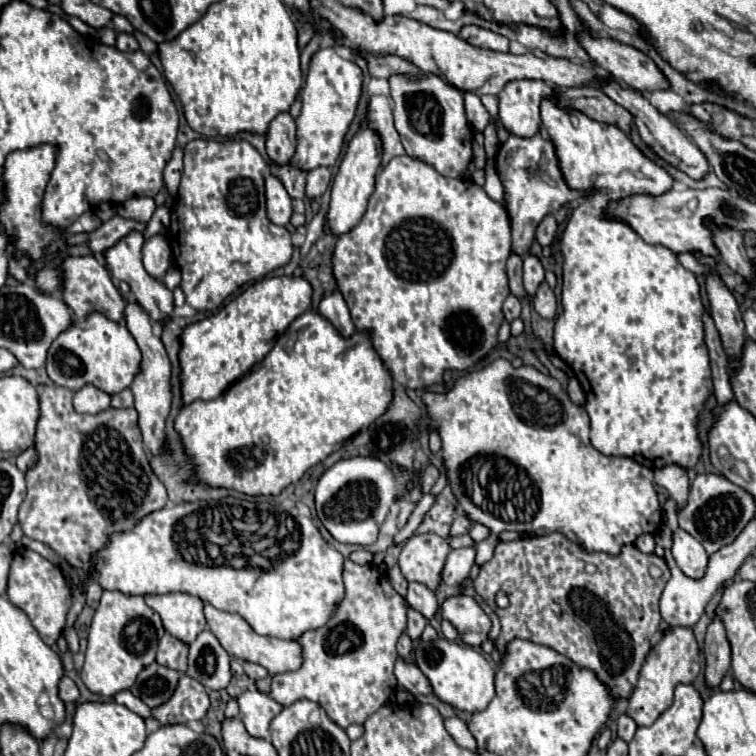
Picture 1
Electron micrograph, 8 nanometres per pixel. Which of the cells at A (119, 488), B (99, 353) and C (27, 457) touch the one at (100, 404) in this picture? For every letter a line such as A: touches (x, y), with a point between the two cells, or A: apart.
A: touches (85, 413)
B: touches (93, 385)
C: apart

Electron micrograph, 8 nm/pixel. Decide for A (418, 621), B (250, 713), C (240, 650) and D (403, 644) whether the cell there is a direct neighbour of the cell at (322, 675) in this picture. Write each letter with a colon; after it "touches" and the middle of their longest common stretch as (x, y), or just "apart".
A: touches (406, 617)
B: touches (275, 700)
C: touches (300, 663)
D: touches (396, 643)

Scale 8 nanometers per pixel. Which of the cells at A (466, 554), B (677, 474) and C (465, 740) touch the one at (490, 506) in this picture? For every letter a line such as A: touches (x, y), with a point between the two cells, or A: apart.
A: apart
B: touches (653, 478)
C: apart

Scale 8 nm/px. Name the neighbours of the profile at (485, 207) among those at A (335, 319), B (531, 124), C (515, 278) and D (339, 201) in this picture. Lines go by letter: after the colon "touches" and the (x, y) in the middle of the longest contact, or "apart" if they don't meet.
A: touches (348, 309)
B: apart
C: touches (506, 271)
D: touches (366, 207)

